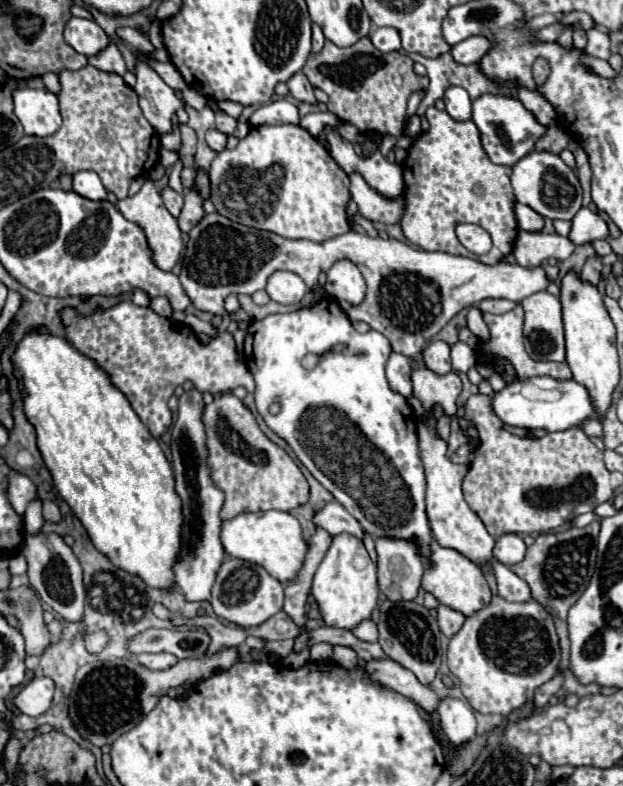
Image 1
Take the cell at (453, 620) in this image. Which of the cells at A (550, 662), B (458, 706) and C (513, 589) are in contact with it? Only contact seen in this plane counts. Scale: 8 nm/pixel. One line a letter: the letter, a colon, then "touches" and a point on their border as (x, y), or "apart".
A: touches (458, 630)
B: apart
C: apart

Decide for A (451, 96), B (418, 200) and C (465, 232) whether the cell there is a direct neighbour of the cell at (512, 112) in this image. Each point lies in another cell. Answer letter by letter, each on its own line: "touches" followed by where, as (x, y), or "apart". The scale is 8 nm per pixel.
A: touches (471, 109)
B: touches (483, 149)
C: apart

